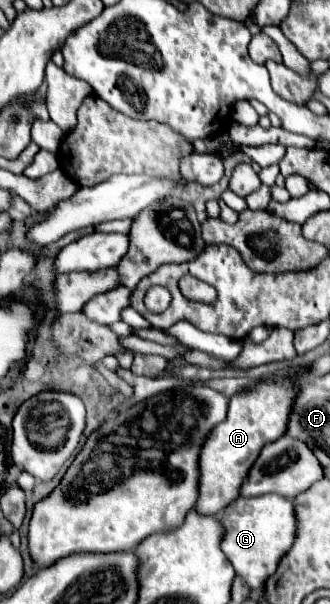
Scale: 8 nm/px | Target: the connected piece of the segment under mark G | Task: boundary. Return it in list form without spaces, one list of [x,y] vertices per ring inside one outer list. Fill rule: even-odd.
[[[264,494],[258,498],[236,498],[218,518],[224,526],[222,536],[222,552],[230,560],[236,570],[236,576],[244,578],[251,588],[264,585],[266,578],[274,574],[280,558],[290,550],[296,532],[296,518],[292,510],[292,502],[278,494]]]

